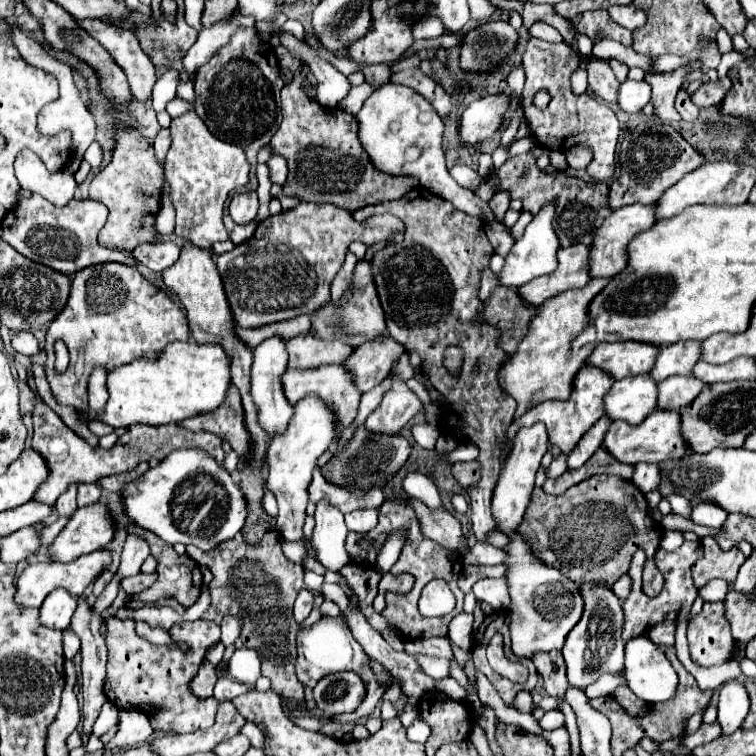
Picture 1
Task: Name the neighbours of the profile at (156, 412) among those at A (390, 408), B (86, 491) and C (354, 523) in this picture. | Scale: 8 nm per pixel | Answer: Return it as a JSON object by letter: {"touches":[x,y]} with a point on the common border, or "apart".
{"A":"apart","B":"apart","C":"apart"}

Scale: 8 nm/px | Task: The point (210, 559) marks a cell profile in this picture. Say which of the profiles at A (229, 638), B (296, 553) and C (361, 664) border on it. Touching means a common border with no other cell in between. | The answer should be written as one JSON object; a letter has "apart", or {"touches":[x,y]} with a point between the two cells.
{"A":{"touches":[240,625]},"B":{"touches":[287,556]},"C":{"touches":[296,660]}}

